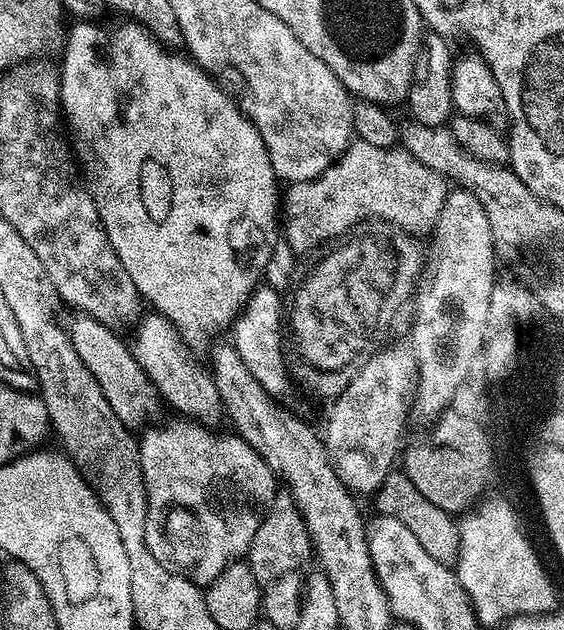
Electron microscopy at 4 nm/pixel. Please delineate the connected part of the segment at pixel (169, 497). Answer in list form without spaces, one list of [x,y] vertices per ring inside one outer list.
[[[173,418],[170,424],[165,424],[162,428],[149,426],[140,433],[139,447],[141,449],[141,469],[143,470],[143,482],[145,483],[145,493],[147,494],[147,522],[145,523],[145,537],[147,538],[147,548],[167,570],[171,570],[180,576],[186,576],[192,584],[198,586],[208,586],[213,580],[223,574],[223,570],[233,561],[240,561],[246,555],[251,546],[251,540],[255,532],[259,529],[260,522],[265,516],[265,512],[274,496],[279,492],[279,481],[273,475],[273,471],[263,462],[263,458],[255,449],[245,441],[242,436],[230,434],[224,436],[212,427],[198,424],[188,418]]]

